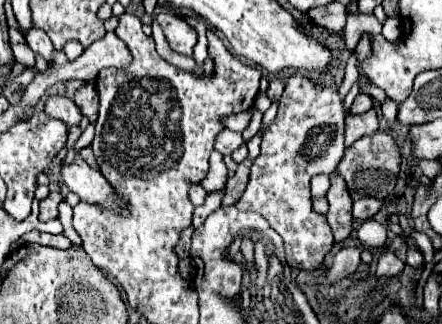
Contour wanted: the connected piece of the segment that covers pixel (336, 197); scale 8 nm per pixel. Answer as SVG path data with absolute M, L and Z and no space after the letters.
M336 171L330 175L330 189L328 189L328 225L332 227L334 239L344 241L352 231L352 199L348 187Z

